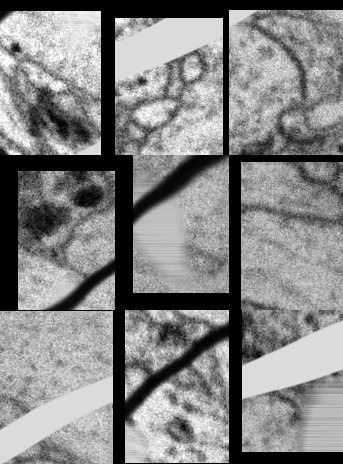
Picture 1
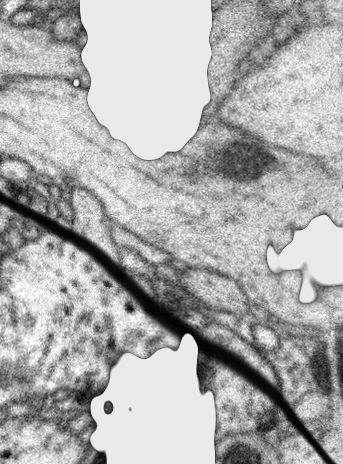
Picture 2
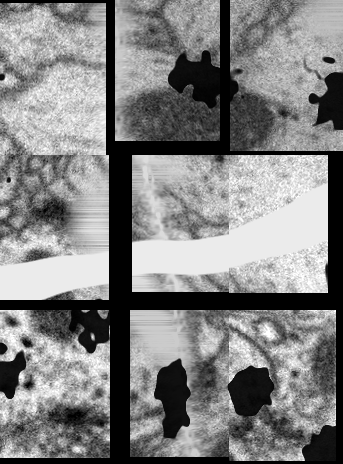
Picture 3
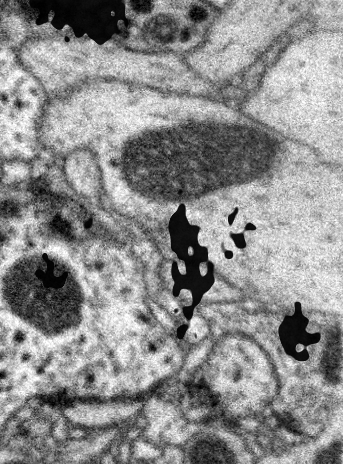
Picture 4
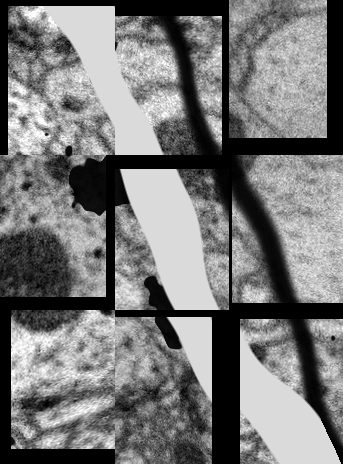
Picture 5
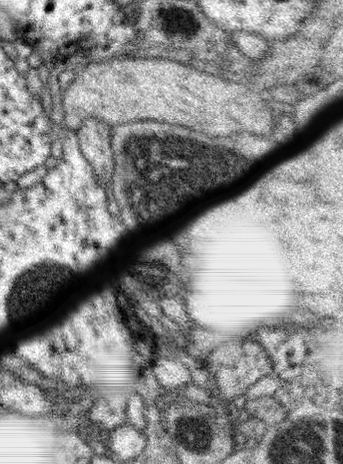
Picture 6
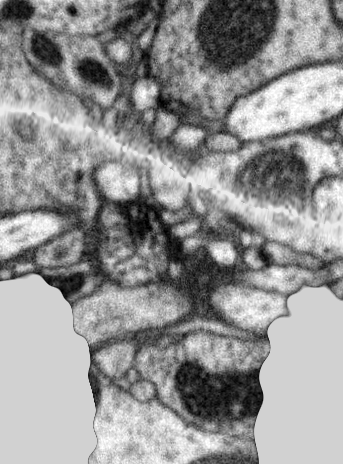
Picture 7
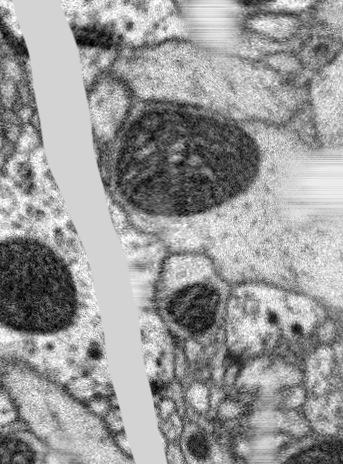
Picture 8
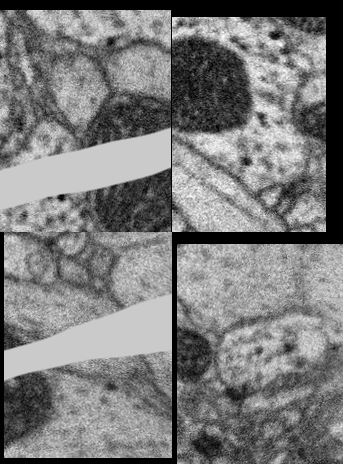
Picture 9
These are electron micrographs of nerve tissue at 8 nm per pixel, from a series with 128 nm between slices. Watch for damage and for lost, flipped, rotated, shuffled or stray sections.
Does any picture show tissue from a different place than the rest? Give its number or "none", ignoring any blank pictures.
7

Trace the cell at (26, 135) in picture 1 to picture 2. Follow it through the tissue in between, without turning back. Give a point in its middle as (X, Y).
(89, 227)

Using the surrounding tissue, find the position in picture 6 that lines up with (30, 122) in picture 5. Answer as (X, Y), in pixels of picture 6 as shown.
(38, 128)

